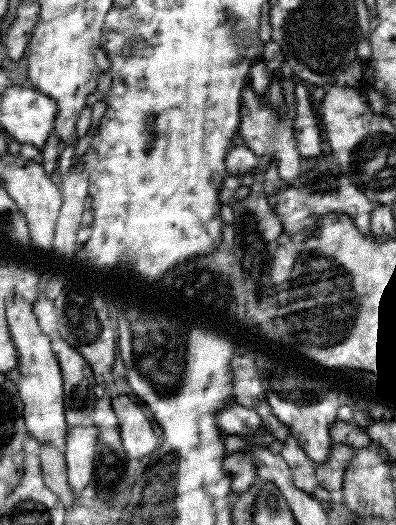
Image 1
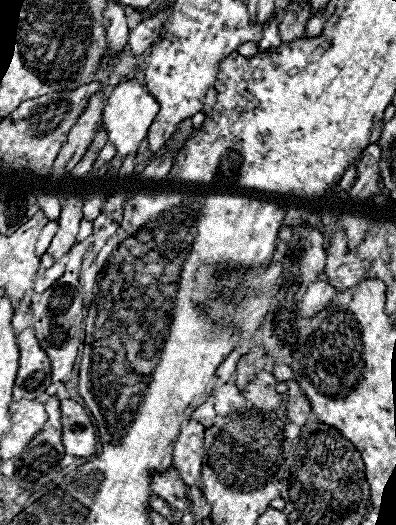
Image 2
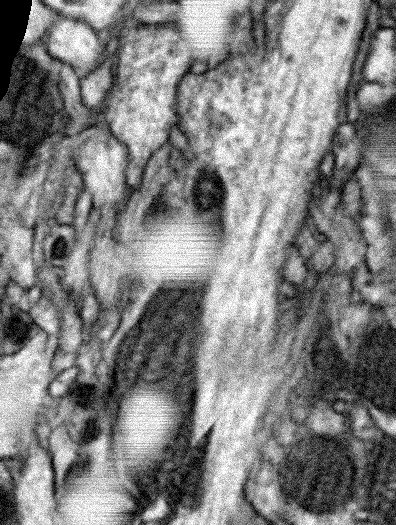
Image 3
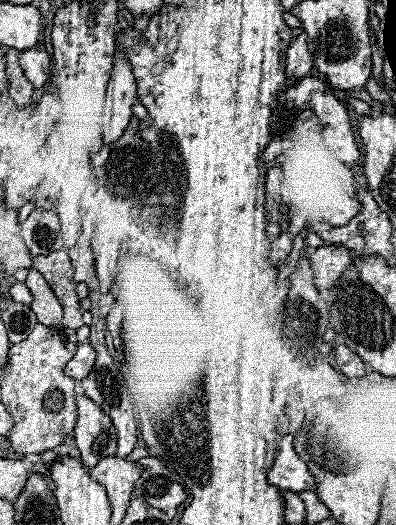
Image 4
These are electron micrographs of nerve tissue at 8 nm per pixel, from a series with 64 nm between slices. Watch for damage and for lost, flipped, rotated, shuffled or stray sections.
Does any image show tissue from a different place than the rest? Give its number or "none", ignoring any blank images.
none

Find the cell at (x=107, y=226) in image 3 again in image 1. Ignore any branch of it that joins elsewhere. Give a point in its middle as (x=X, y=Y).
(x=50, y=152)

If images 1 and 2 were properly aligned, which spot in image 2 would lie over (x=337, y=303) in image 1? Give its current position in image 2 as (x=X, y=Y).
(x=343, y=357)

